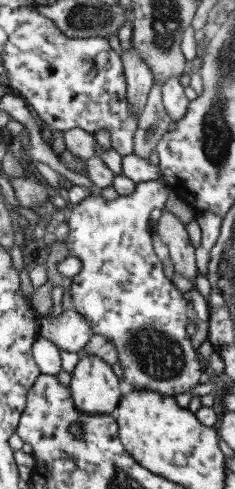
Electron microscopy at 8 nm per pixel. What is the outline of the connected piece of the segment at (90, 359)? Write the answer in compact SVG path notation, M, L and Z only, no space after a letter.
M85 350L79 355L79 360L71 374L70 388L72 391L75 407L93 414L114 414L120 407L120 401L126 390L122 386L121 380L113 372L113 366L106 360L95 354L85 354Z

